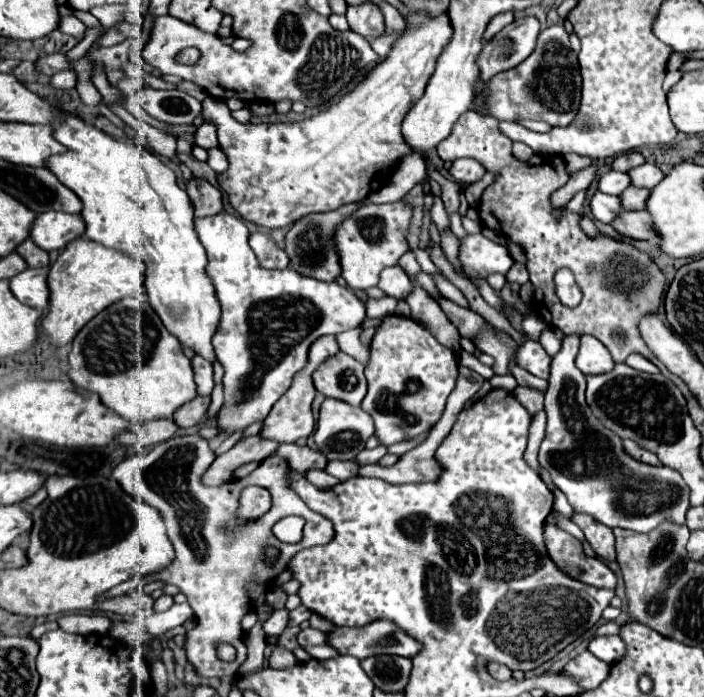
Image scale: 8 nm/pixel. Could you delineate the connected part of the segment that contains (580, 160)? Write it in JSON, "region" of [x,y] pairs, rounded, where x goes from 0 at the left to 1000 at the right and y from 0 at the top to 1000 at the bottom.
{"region":[[[815,220],[804,222],[801,231],[804,231],[804,248],[810,254],[815,251],[815,242],[832,242],[832,237],[841,237],[844,234],[838,225],[824,225],[824,222],[815,222]]]}

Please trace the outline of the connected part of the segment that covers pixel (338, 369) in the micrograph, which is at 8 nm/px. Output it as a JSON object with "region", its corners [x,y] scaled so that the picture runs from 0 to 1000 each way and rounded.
{"region":[[[477,506],[466,512],[446,535],[446,555],[472,572],[491,575],[497,581],[511,581],[520,567],[517,527],[491,506]]]}

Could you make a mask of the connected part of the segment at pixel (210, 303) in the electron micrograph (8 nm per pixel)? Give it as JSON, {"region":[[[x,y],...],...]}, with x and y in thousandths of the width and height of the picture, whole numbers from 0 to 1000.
{"region":[[[99,168],[85,182],[77,182],[77,197],[94,208],[97,217],[91,222],[71,225],[65,237],[97,271],[102,271],[116,286],[116,314],[122,320],[119,337],[136,349],[145,349],[148,354],[168,357],[182,369],[202,374],[207,380],[207,418],[213,426],[213,440],[224,449],[236,472],[253,484],[259,498],[270,498],[278,509],[304,521],[307,509],[301,484],[310,475],[313,438],[304,420],[304,409],[293,395],[293,357],[276,334],[270,286],[264,274],[250,265],[247,248],[210,214],[165,202],[111,168]]]}

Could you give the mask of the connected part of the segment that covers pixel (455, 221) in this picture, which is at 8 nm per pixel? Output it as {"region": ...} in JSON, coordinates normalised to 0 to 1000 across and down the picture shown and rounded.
{"region":[[[652,304],[638,308],[639,327],[652,346],[663,337],[663,333],[656,323],[655,313],[656,311],[653,310]]]}

